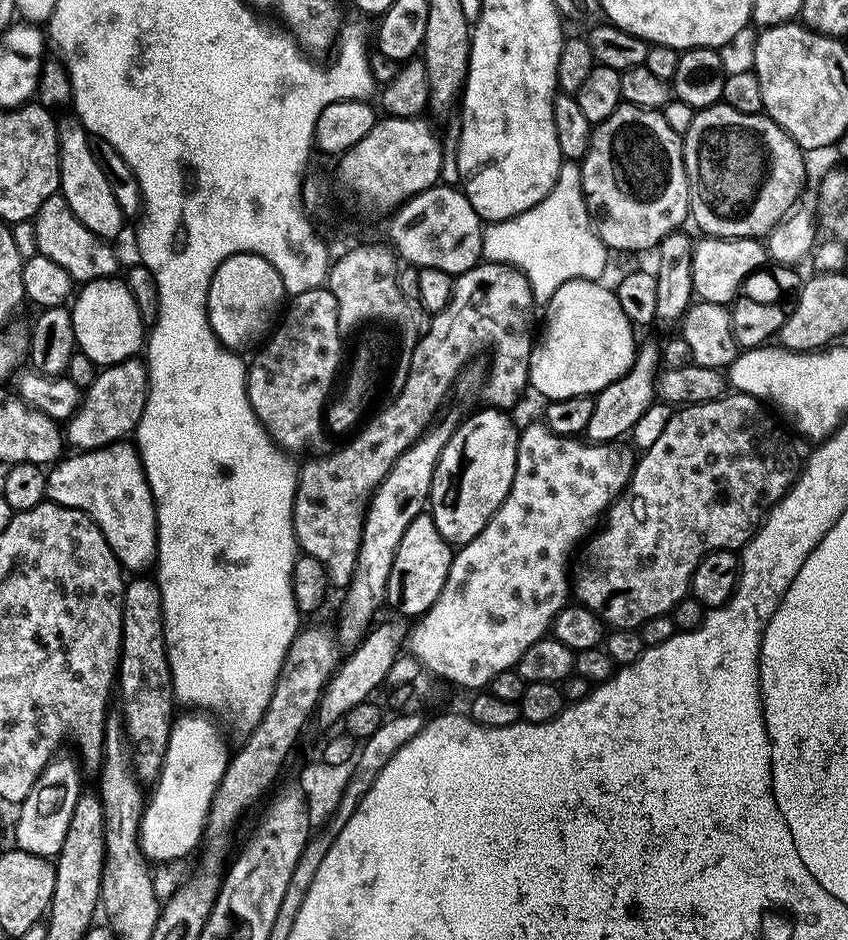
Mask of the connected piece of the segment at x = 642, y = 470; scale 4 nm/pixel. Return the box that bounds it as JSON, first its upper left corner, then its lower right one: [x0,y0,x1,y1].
[570,394,794,630]

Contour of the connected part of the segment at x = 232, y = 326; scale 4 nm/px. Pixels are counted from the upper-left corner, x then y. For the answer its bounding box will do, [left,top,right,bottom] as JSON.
[208,250,286,350]

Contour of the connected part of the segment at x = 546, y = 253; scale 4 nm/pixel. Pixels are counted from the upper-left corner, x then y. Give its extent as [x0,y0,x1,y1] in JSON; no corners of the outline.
[482,162,609,302]

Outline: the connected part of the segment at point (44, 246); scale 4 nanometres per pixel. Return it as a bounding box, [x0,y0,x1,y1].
[34,194,116,282]

